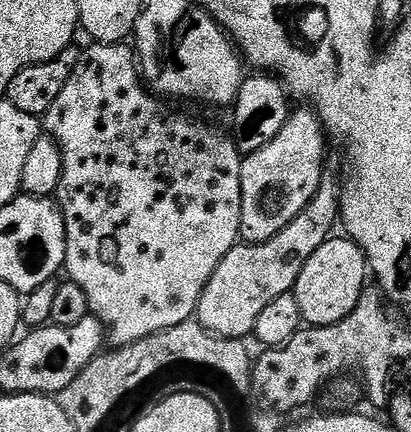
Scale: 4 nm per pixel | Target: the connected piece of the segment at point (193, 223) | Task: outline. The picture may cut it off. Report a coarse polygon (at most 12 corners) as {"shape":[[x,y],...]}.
{"shape":[[127,43],[42,117],[67,279],[111,343],[193,319],[242,154]]}

